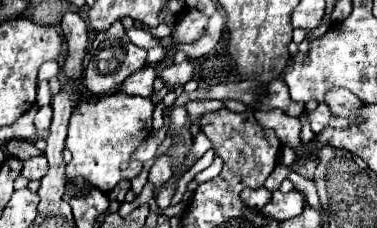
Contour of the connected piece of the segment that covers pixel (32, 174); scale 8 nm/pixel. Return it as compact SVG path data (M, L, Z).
M34 156L30 160L24 162L24 168L22 168L22 176L26 180L42 180L42 176L48 172L48 162L46 162L46 156Z

